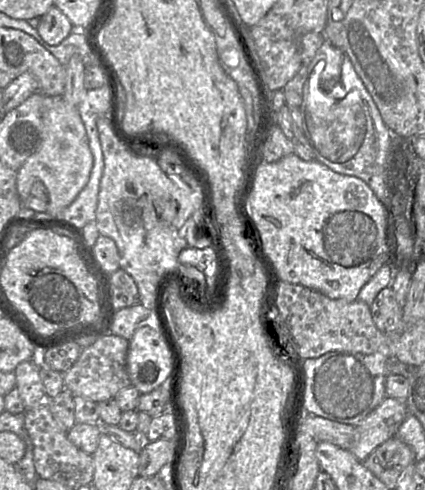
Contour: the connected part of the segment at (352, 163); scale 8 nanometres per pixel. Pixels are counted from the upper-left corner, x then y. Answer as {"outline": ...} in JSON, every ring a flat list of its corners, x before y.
{"outline":[[328,39,324,40,307,70,302,100,304,135,314,151,315,160,337,173,360,178,384,204,389,196,386,182,388,153,401,138,384,123,349,57]]}

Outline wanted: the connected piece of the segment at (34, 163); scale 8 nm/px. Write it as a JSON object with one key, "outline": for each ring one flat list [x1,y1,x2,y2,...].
{"outline":[[73,55,65,65,65,86,61,96,46,96,43,103,42,142,17,170,16,186,21,201,31,196,31,187,35,181,41,181,48,192,47,210,51,216,60,214,78,195,89,179,93,157,89,148,85,126,78,111,78,105,85,98,84,64,79,55]]}

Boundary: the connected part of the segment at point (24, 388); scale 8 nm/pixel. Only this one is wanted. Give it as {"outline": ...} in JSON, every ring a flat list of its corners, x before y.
{"outline":[[33,360,19,363,13,372,16,376,16,387,26,410,37,407,41,403,46,403,47,395,39,369]]}

